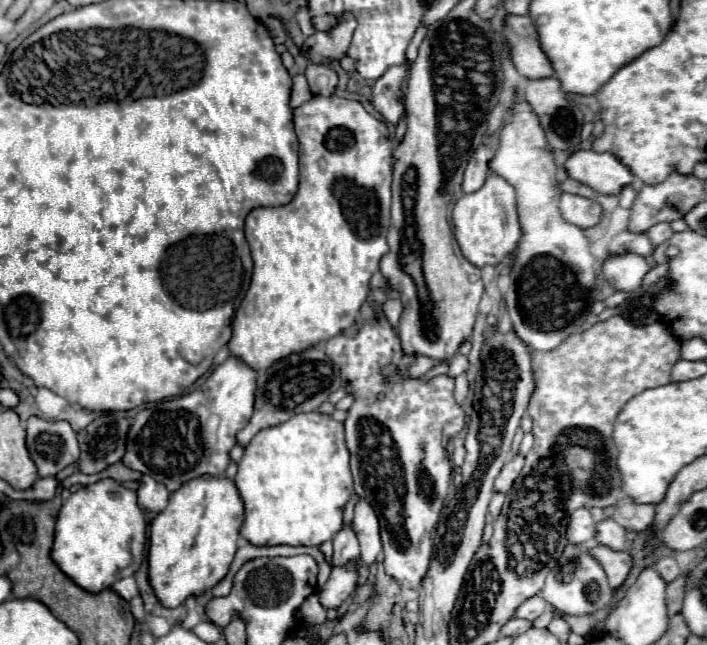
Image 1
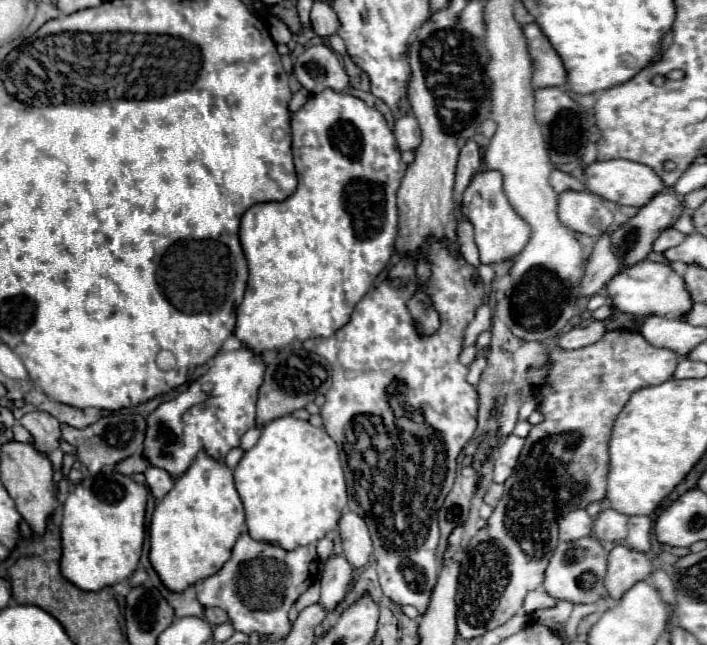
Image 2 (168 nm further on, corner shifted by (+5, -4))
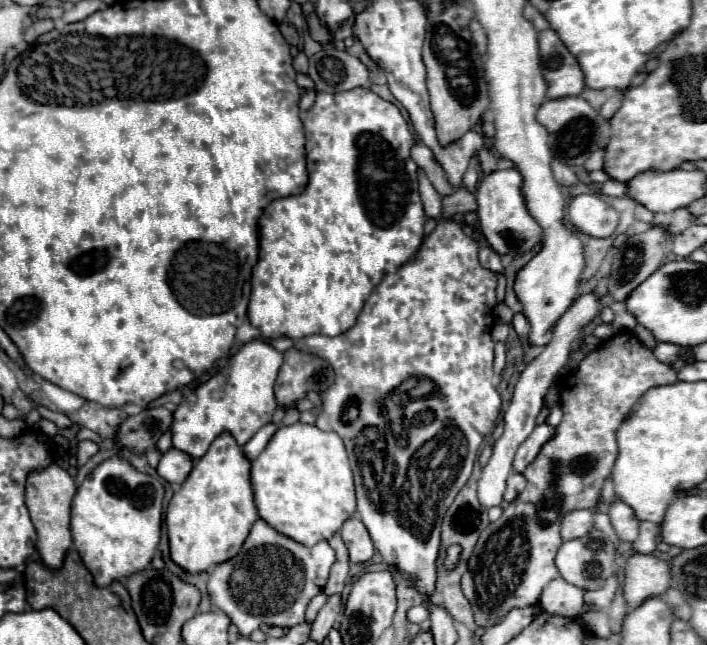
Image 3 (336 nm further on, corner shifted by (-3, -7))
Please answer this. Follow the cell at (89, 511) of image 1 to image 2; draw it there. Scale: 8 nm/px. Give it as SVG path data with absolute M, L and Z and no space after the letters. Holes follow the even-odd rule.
M102 473L96 477L82 479L68 495L62 507L62 575L82 591L100 591L102 587L126 581L138 567L142 545L144 545L144 515L146 515L148 487L136 483L132 477L122 473Z

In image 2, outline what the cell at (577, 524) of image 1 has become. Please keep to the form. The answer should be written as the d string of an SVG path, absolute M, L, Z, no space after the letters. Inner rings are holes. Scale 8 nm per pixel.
M574 509L566 513L558 527L560 527L560 541L576 541L582 537L592 535L592 517L586 513L586 509Z

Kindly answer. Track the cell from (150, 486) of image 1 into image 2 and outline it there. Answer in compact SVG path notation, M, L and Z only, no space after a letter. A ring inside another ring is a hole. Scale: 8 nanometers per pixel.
M148 467L144 471L144 475L146 475L146 485L150 487L150 491L152 491L152 495L156 499L162 499L172 489L172 485L174 485L172 475L164 473L164 469L152 469L152 467Z

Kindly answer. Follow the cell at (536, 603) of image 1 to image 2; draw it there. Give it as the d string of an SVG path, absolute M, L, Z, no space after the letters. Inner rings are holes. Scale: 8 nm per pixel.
M542 587L540 589L534 589L526 595L524 599L524 611L526 613L534 613L538 609L548 609L548 607L554 607L558 603L558 599L554 599L552 595L548 595Z

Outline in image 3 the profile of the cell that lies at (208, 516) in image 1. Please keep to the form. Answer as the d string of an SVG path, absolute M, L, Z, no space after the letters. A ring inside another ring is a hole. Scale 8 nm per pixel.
M220 434L208 452L194 462L192 472L168 504L166 526L170 558L188 574L206 572L216 564L232 560L240 552L256 520L258 512L250 486L250 462L230 434Z

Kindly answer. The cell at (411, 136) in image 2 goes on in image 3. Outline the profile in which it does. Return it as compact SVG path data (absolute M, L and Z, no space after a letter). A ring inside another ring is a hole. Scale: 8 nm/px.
M416 142L412 146L412 160L426 172L426 176L430 178L430 182L436 188L438 194L450 194L452 192L452 186L448 184L448 180L444 176L444 170L440 168L440 164L436 162L432 150L426 144Z

